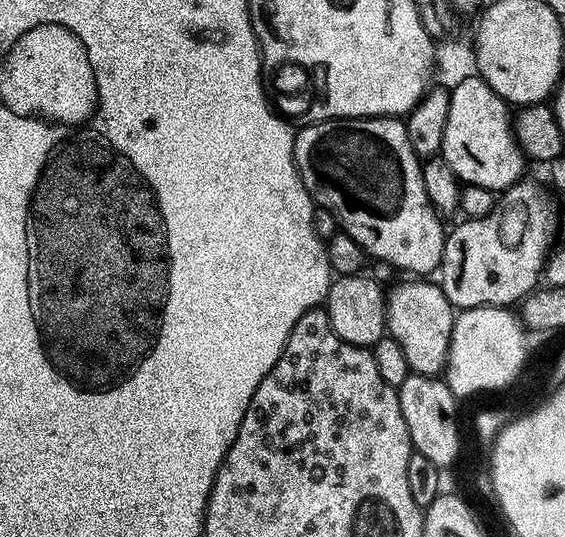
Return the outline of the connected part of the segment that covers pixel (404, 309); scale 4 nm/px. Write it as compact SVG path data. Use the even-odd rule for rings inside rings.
M412 282L416 283L400 283L393 291L387 292L387 334L392 335L394 341L398 341L398 345L402 345L402 353L406 353L409 372L439 376L448 366L450 337L457 312L447 299L439 282Z

